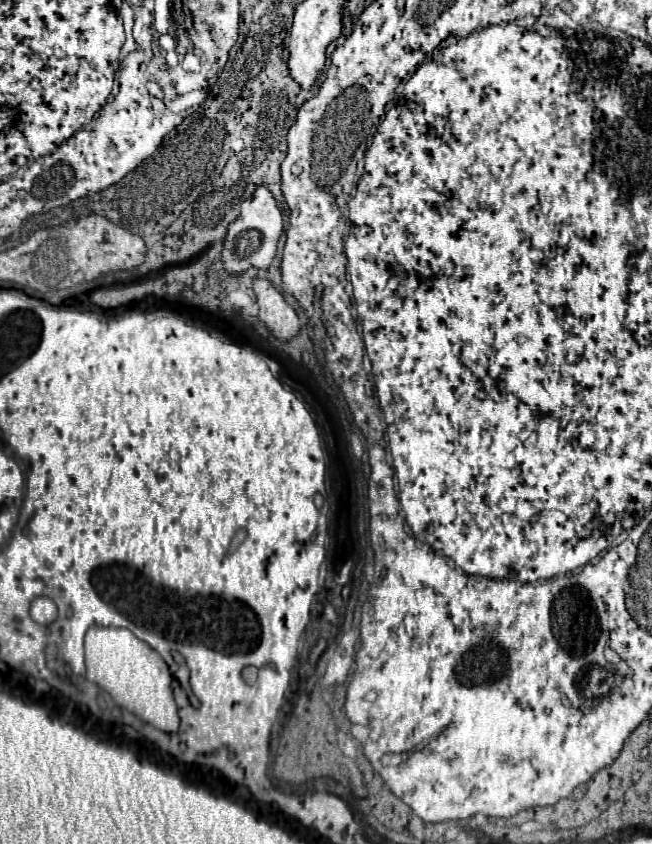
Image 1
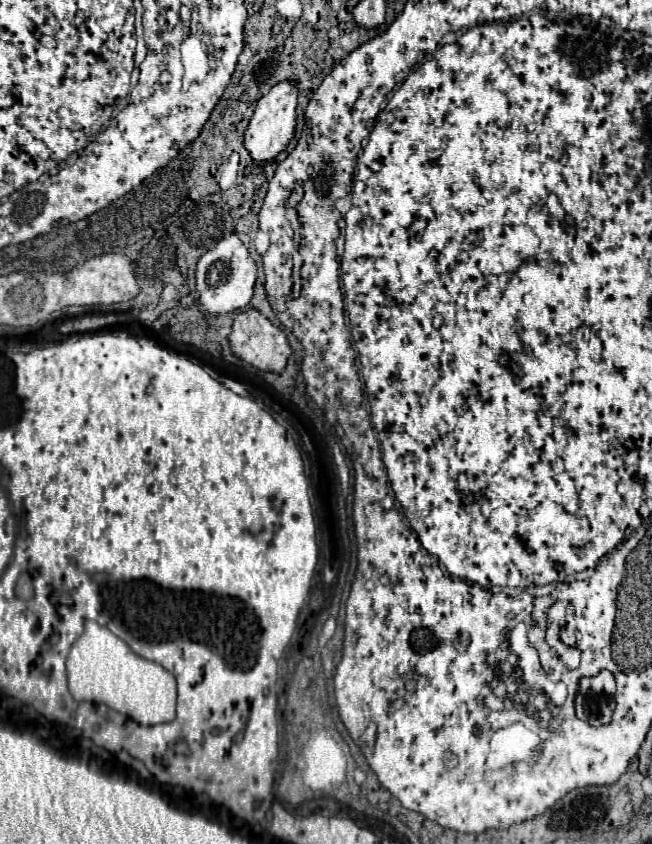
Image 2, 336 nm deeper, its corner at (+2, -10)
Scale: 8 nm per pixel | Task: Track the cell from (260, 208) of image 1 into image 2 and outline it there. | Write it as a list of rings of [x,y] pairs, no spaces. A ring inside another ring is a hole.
[[[231,233],[225,239],[221,239],[197,263],[195,281],[197,281],[201,311],[209,317],[217,317],[217,315],[225,315],[225,313],[243,309],[253,297],[253,285],[257,279],[255,271],[257,271],[255,261],[249,255],[247,245],[239,239],[237,233]]]

